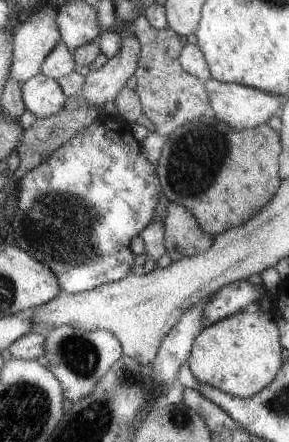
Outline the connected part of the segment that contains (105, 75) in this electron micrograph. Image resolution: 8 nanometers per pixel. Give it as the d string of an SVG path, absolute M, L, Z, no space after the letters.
M127 24L119 30L123 36L121 52L110 58L101 68L90 70L85 76L81 94L77 94L98 107L113 100L137 70L141 46L138 38L133 37L134 28Z

